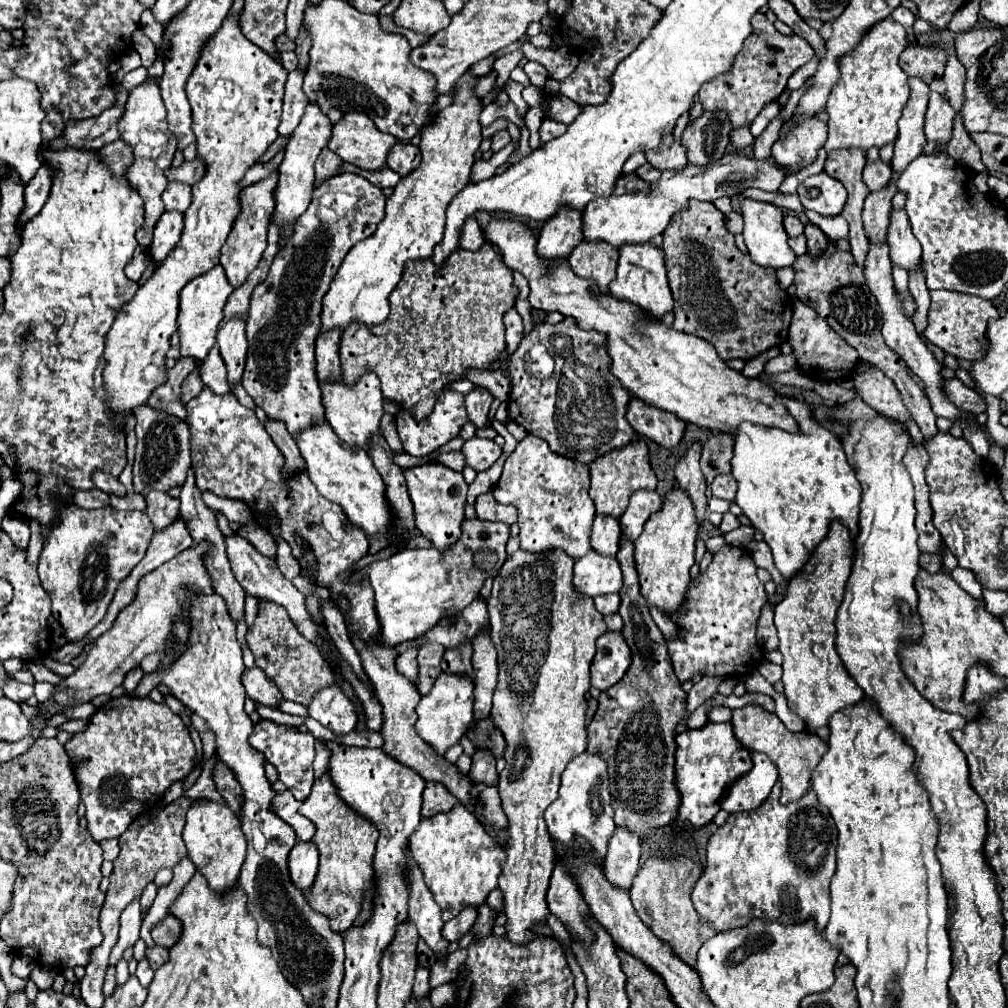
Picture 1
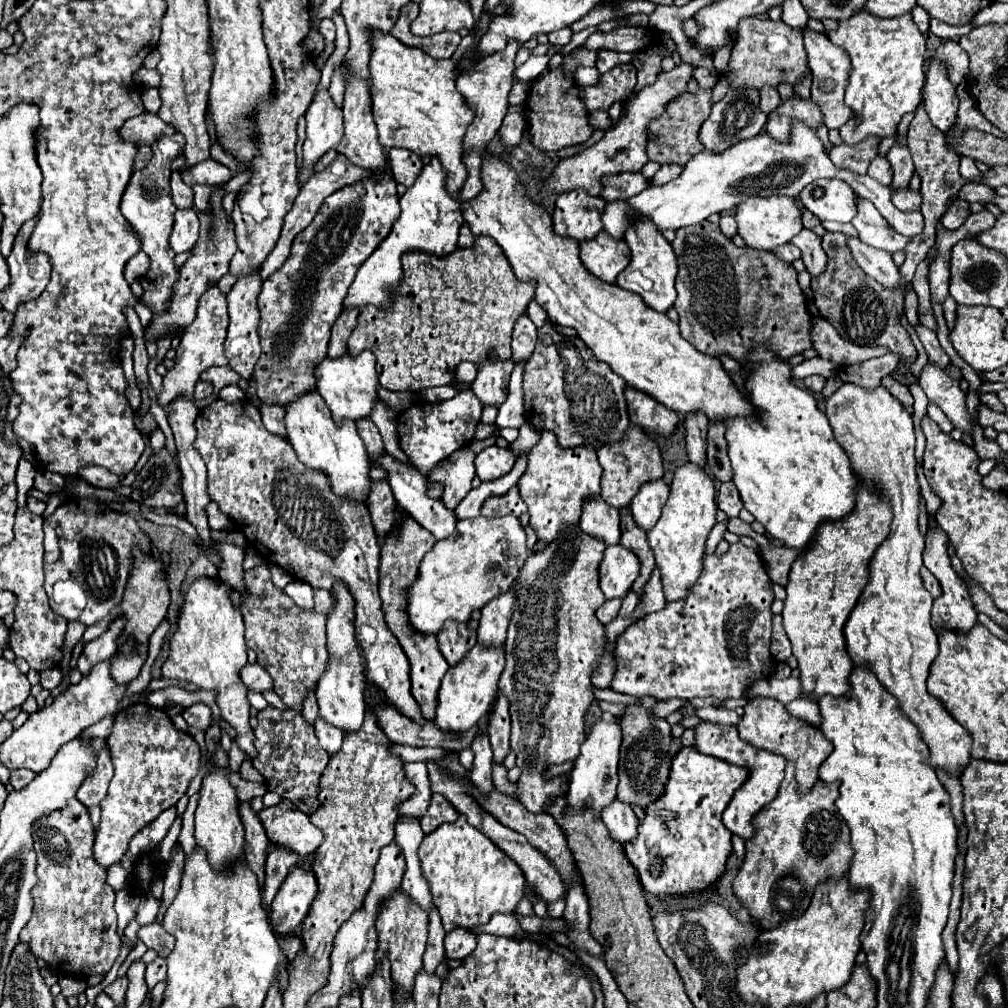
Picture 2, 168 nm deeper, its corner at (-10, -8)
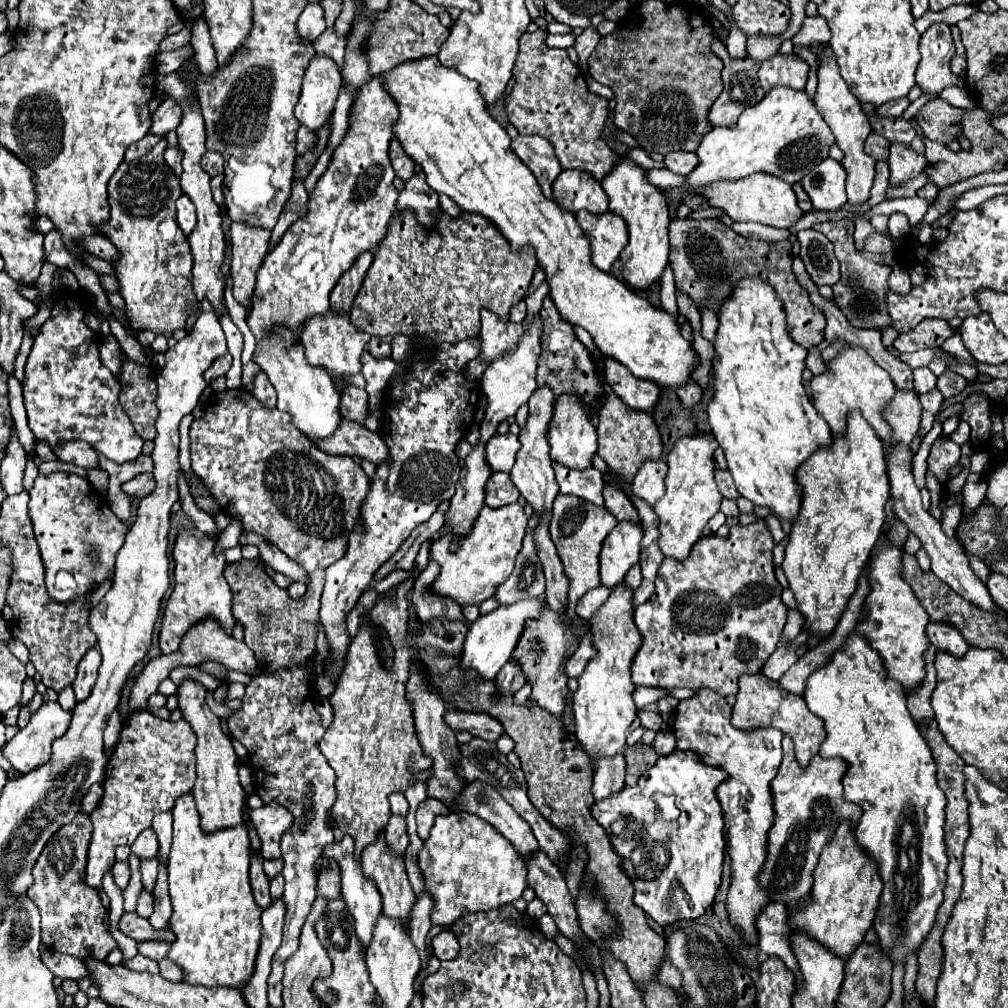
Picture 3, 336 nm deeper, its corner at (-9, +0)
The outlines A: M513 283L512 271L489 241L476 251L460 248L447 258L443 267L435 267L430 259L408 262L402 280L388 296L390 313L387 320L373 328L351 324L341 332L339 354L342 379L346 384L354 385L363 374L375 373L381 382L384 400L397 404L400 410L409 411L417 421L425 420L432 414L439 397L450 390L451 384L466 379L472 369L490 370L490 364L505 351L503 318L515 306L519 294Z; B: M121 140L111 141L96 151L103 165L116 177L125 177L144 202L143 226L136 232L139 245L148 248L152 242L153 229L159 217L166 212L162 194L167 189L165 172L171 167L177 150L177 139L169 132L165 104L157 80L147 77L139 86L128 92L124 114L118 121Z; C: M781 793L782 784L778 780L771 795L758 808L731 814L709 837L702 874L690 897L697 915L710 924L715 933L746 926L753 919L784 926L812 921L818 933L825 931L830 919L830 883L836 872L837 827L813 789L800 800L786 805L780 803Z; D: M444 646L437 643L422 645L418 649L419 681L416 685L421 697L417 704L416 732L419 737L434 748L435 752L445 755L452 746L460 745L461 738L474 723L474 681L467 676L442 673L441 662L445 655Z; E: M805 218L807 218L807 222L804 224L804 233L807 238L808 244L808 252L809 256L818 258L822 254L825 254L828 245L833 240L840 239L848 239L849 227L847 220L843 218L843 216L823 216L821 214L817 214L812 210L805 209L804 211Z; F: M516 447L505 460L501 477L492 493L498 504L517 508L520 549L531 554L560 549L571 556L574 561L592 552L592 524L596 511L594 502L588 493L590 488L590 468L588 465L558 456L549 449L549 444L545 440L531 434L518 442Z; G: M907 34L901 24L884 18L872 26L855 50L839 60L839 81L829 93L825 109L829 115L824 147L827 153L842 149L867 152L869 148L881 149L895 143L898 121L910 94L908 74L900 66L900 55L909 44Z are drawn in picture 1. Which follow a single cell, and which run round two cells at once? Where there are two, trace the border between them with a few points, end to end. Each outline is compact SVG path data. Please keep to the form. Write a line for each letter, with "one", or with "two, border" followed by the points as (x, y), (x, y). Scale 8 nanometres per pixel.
A: one
B: two, border (121, 140), (131, 148), (131, 162), (126, 167), (124, 176)
C: one
D: two, border (442, 673), (437, 677), (430, 689), (421, 696)
E: two, border (807, 221), (812, 222), (826, 236), (829, 242)
F: one
G: one

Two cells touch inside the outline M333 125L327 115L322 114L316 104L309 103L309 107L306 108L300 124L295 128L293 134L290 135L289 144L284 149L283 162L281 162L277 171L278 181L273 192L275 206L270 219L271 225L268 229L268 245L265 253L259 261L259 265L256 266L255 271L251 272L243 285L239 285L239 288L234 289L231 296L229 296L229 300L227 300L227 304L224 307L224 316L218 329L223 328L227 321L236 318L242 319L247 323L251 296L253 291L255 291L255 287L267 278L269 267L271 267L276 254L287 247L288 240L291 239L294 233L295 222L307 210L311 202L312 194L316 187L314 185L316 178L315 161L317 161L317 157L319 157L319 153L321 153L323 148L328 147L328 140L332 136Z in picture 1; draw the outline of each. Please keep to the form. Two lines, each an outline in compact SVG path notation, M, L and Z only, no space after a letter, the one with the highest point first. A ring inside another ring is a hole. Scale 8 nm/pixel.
M309 103L306 108L300 124L293 134L290 135L289 144L284 149L283 162L277 171L278 181L273 192L275 206L271 216L271 224L278 227L278 251L284 250L287 247L288 240L293 236L295 222L299 216L307 210L312 199L313 191L315 190L315 161L319 157L319 153L323 148L328 147L328 140L332 136L332 126L327 115L322 114L318 106Z
M271 224L268 229L268 245L262 259L259 261L259 265L256 266L255 271L251 272L243 285L239 285L239 288L234 289L231 296L229 296L229 300L227 300L227 304L224 307L224 316L218 329L223 328L227 321L236 318L247 323L252 293L255 291L255 287L267 278L269 267L271 267L278 253L278 243L278 227Z

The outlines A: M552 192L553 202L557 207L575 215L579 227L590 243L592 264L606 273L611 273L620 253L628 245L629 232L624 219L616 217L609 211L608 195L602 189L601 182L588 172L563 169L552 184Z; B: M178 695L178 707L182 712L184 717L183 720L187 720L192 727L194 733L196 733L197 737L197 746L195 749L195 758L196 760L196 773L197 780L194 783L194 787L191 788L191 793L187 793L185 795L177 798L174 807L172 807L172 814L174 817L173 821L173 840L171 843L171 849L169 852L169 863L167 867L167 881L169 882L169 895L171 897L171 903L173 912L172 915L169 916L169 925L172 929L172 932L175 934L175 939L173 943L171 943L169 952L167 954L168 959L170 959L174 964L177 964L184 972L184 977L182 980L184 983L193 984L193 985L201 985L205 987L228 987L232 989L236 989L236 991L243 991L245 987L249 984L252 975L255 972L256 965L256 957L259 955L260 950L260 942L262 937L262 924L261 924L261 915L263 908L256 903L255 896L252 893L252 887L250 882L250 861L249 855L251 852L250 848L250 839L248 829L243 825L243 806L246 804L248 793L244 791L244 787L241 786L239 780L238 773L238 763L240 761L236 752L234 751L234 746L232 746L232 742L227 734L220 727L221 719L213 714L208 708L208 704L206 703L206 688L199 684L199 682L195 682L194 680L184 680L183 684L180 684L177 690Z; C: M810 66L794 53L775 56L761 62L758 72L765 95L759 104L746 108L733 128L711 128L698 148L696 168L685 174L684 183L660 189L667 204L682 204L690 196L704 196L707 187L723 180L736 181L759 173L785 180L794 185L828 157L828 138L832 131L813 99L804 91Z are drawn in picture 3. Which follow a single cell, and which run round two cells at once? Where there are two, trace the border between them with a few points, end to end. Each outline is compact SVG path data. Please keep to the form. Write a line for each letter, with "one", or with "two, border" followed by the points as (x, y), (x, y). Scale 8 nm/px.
A: two, border (608, 211), (596, 215), (580, 210), (575, 215)
B: two, border (191, 793), (199, 816), (199, 825), (206, 833), (242, 824)
C: two, border (803, 91), (777, 85), (765, 94)

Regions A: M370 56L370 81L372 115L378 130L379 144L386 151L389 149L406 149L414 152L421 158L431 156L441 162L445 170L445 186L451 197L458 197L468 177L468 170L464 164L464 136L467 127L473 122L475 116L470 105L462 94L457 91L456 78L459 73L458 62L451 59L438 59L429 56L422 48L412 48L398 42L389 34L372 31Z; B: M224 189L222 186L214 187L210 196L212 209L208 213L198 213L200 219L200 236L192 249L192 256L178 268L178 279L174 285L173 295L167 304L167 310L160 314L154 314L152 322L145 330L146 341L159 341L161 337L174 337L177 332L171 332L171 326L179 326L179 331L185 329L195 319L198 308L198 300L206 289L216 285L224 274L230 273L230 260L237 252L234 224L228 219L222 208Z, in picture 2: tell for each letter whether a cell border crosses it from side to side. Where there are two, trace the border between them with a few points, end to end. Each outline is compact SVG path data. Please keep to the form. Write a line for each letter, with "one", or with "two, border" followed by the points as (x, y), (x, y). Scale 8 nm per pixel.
A: one
B: one

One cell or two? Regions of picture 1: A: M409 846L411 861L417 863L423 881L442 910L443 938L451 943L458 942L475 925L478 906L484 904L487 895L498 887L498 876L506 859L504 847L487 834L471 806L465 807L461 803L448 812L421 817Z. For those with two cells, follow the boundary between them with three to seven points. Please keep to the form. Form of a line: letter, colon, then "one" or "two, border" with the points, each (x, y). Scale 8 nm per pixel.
A: two, border (477, 907), (466, 906), (457, 915), (444, 922)

